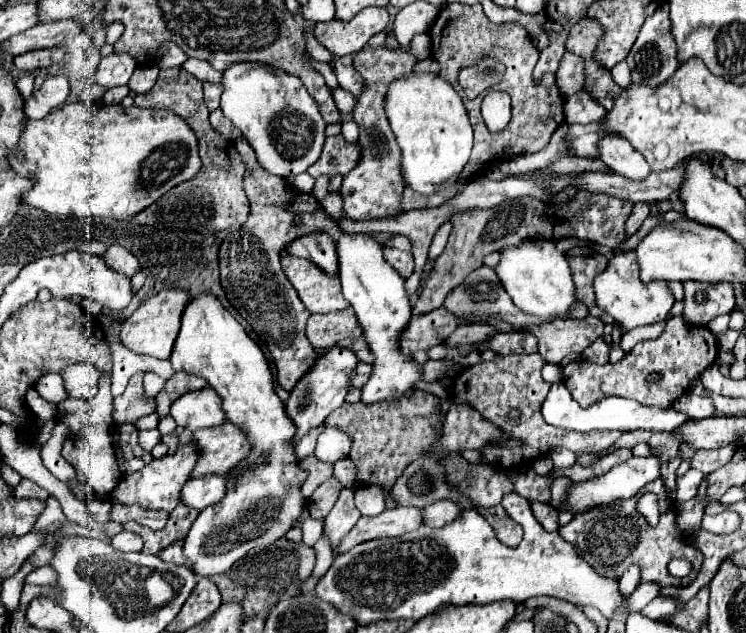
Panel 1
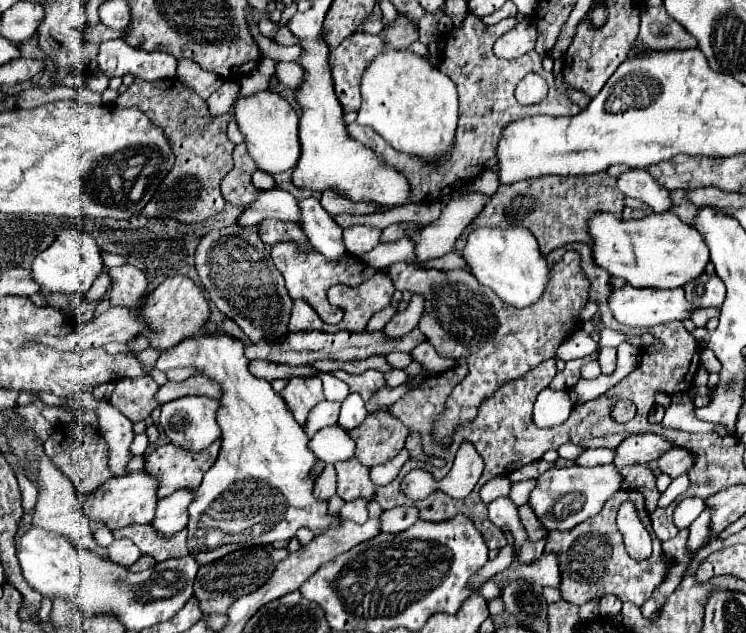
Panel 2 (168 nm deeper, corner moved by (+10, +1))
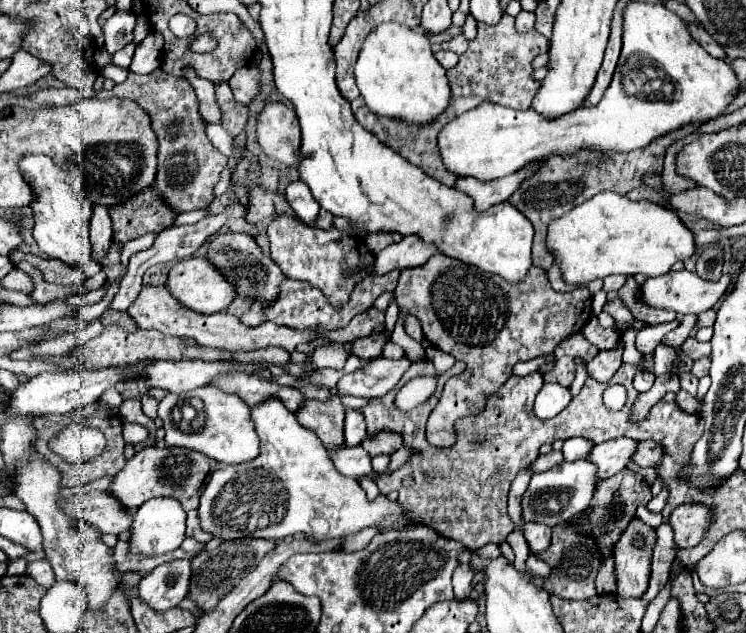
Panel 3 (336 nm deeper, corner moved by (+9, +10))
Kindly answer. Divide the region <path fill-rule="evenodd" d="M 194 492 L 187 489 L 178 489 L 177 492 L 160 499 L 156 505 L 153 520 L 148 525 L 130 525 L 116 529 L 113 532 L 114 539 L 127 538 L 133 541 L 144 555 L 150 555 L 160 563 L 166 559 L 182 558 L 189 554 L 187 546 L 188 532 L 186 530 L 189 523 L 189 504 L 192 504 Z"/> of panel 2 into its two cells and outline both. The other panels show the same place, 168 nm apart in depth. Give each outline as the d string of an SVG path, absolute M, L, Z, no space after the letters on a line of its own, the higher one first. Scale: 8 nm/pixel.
M178 489L177 492L160 499L151 521L153 530L162 538L174 537L187 528L189 523L189 504L192 504L194 492Z
M151 524L130 525L130 527L116 529L113 535L114 539L130 539L144 555L153 557L156 563L166 559L182 558L189 554L186 529L182 529L174 537L162 538L155 533Z

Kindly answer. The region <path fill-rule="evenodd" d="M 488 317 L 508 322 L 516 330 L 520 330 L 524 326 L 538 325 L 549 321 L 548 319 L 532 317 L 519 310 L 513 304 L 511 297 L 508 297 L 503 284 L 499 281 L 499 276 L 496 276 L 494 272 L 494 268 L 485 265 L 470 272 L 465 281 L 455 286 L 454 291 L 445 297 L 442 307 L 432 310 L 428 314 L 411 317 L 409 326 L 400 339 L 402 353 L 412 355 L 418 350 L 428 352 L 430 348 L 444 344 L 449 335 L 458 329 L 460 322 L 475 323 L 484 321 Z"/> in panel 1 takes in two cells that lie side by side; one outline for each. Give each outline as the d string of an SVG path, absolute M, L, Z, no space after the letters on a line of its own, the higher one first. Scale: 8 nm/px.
M486 265L470 272L465 281L455 286L454 291L445 297L442 308L454 314L462 323L480 322L491 317L508 322L516 330L520 330L524 326L538 325L549 321L548 319L532 317L519 310L513 304L511 297L508 297L503 284L499 281L499 276L496 276L494 272L494 268L487 267Z
M442 307L428 314L414 315L400 339L402 353L412 355L418 350L428 352L430 348L444 344L449 335L458 329L460 322L459 318Z

